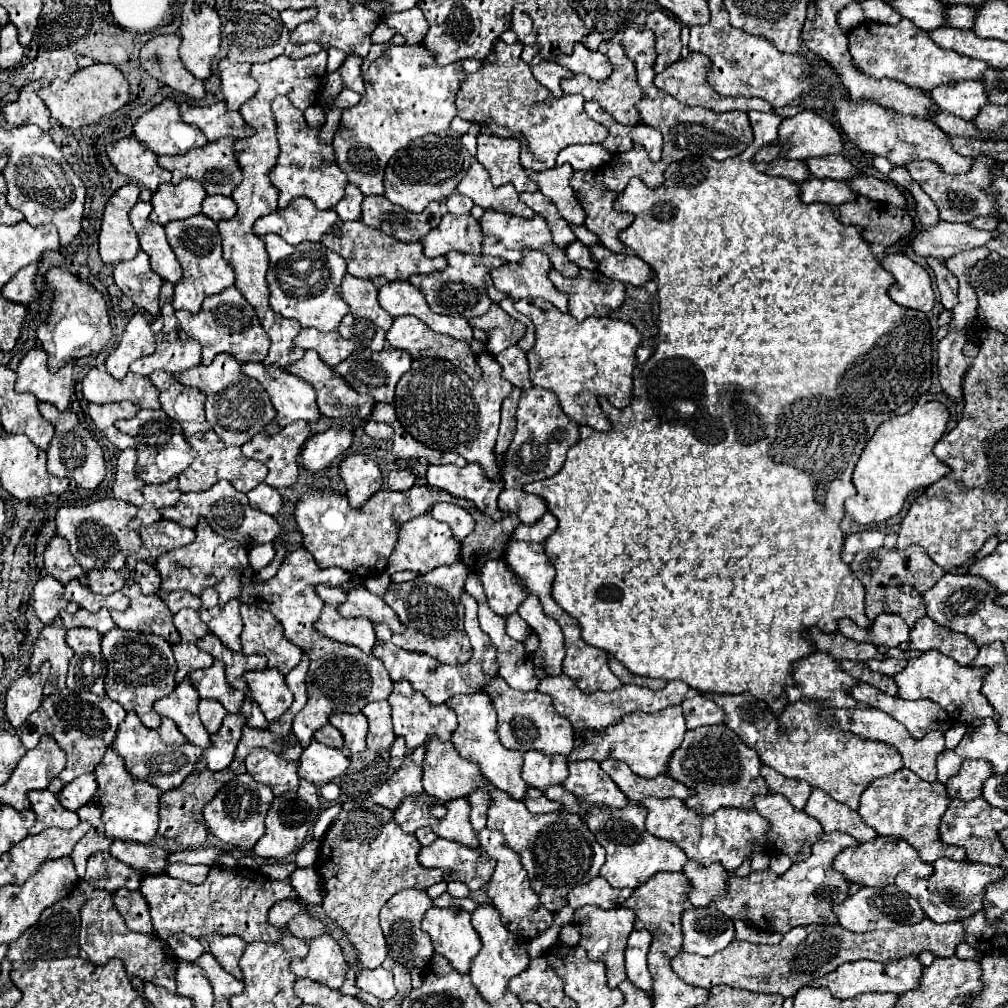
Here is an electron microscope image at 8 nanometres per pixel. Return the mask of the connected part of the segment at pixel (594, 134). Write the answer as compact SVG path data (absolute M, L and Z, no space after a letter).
M496 41L492 55L484 61L484 65L480 67L480 71L468 75L464 79L464 83L458 89L456 95L456 109L458 109L458 117L462 117L464 121L472 121L478 123L484 131L498 135L498 137L514 137L514 139L522 139L524 147L520 153L520 163L526 169L532 171L542 171L542 169L550 169L556 165L556 157L558 153L574 143L602 143L608 137L608 129L596 121L592 121L586 111L584 111L584 97L582 95L562 95L560 99L556 99L544 85L540 85L530 67L522 61L520 53L522 53L524 45L516 43L516 45L506 45L504 41Z

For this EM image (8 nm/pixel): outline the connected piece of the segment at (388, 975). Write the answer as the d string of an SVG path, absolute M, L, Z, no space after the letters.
M378 967L378 969L366 969L356 977L356 987L360 991L372 993L376 999L380 1001L388 1001L396 995L396 987L394 987L394 979L392 979L392 971Z

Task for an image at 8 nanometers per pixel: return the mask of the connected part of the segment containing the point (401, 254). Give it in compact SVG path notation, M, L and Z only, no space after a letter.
M348 221L342 227L342 235L324 235L322 239L324 247L330 247L332 251L336 251L338 255L342 255L348 263L348 273L354 277L362 277L362 279L374 279L384 275L390 281L404 281L410 275L418 275L418 273L434 273L434 271L442 271L448 263L446 257L434 257L428 259L424 255L424 247L422 243L404 243L398 241L386 233L382 233L380 229L372 229L368 225L364 225L362 221Z

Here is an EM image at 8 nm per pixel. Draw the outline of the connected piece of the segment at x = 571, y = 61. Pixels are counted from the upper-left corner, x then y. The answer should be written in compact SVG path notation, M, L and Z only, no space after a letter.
M580 43L574 45L572 55L560 55L556 63L572 73L584 73L594 81L606 81L612 75L612 63L608 57L602 51L590 51Z

